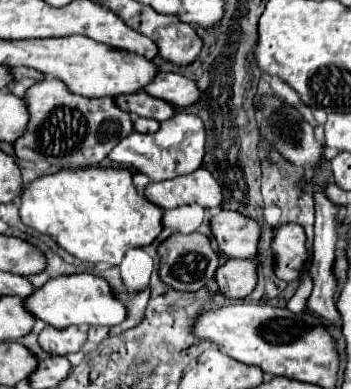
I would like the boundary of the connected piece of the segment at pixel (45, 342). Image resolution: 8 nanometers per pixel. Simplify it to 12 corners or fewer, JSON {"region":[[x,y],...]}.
{"region":[[44,327],[38,343],[52,355],[76,353],[86,341],[78,327]]}

